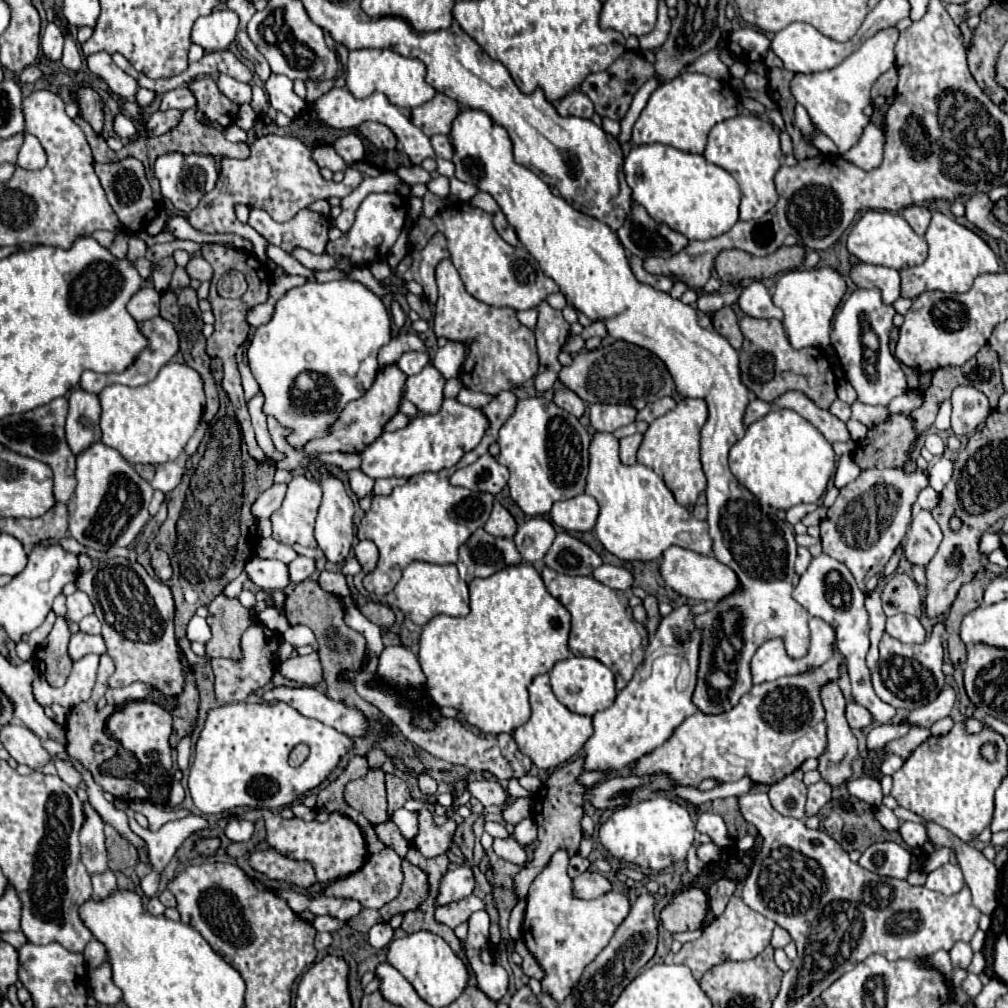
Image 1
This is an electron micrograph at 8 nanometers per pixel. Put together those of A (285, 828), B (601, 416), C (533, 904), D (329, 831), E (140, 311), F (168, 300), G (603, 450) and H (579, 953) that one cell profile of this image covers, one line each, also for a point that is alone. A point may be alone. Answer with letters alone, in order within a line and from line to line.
A D
B
C H
E
F
G

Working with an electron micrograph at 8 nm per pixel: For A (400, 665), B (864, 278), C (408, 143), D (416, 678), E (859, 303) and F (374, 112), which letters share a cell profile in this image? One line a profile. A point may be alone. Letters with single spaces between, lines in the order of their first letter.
A D
B
C F
E

